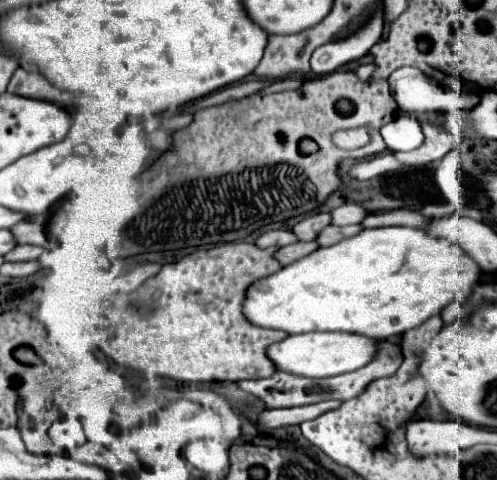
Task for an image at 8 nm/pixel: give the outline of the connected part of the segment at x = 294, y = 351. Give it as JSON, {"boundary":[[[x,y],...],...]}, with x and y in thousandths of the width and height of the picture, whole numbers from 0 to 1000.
{"boundary":[[[610,694],[610,698],[581,698],[577,706],[549,715],[537,731],[541,748],[553,756],[557,773],[581,773],[590,781],[614,785],[670,785],[686,777],[714,773],[738,760],[755,735],[755,706],[738,706],[726,698],[706,694]]]}

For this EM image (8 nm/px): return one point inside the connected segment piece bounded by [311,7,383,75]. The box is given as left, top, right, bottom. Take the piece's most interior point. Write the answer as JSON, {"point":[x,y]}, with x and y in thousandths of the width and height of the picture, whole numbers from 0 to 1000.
{"point":[662,119]}

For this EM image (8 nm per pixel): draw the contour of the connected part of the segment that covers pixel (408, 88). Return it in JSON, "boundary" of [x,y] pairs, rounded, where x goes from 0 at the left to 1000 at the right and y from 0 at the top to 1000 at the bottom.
{"boundary":[[[803,140],[799,148],[791,148],[783,160],[783,181],[787,181],[787,194],[791,194],[805,231],[819,240],[835,240],[835,244],[843,235],[867,235],[867,231],[871,235],[936,235],[964,215],[960,198],[928,202],[928,194],[920,194],[915,185],[895,181],[895,177],[887,177],[887,185],[883,185],[883,173],[875,165],[859,160],[839,140]]]}

